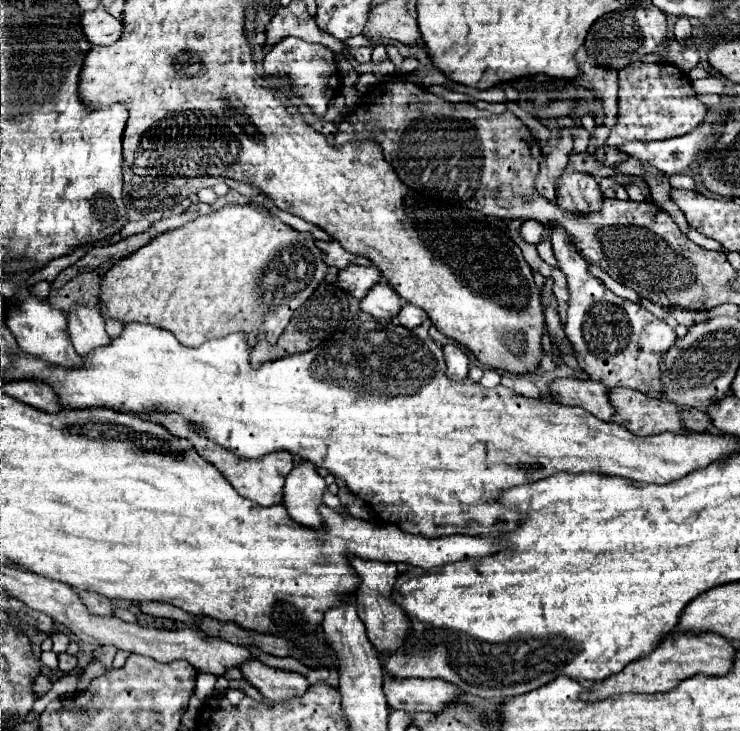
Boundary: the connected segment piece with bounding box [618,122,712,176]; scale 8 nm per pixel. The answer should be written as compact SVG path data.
M704 122L688 136L658 142L626 142L618 146L618 150L636 160L648 162L666 176L672 176L682 174L690 168L696 156L702 154L702 150L706 148L710 136L712 136L712 124Z

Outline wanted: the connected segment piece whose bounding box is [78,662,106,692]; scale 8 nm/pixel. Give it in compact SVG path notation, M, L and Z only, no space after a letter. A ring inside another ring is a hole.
M90 662L88 664L88 668L84 670L84 674L82 674L82 678L80 678L80 682L78 682L78 692L82 692L82 690L86 690L86 686L88 686L88 682L90 680L94 680L96 676L100 676L100 674L104 674L106 672L106 668L102 666L102 664L98 664L98 662Z

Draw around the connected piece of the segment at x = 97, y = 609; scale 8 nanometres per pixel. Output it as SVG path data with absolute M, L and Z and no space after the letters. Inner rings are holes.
M82 590L80 592L80 600L84 602L86 608L90 608L92 614L102 614L102 616L112 616L114 614L114 606L108 598L104 598L102 594L94 594L90 590Z

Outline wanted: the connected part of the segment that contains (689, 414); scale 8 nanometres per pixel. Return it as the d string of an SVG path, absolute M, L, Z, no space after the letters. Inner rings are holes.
M680 408L682 412L682 422L684 422L684 428L686 430L694 430L694 432L704 432L710 428L710 418L706 412L696 412L696 410L690 410L690 408Z

